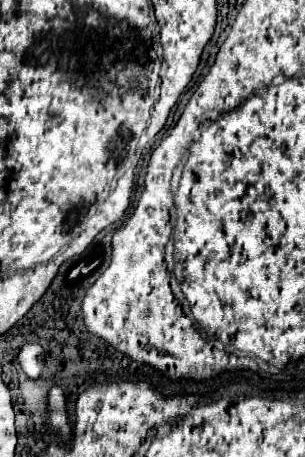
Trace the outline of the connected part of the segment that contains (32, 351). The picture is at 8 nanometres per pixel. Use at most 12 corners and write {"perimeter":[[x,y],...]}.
{"perimeter":[[24,344],[18,362],[36,380],[44,370],[40,344]]}

